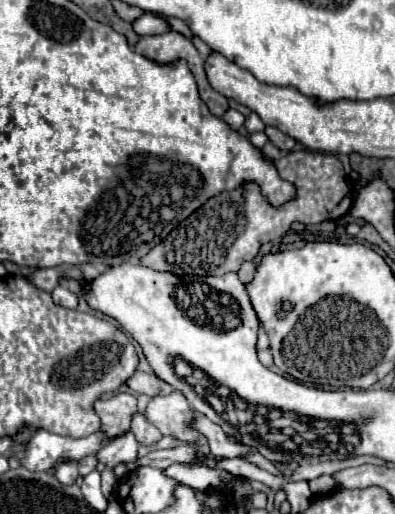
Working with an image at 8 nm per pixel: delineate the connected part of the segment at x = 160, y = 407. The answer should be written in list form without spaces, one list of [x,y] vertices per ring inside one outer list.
[[[179,391],[153,397],[147,405],[145,417],[161,431],[161,435],[179,439],[189,445],[207,445],[207,437],[193,427],[195,411]]]

